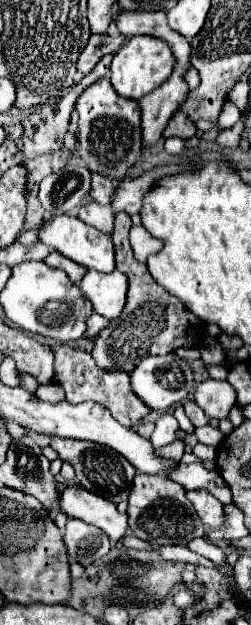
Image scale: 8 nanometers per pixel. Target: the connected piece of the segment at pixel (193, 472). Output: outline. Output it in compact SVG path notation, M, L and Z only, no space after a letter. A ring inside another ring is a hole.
M181 464L175 472L169 474L169 478L183 484L187 490L207 488L223 504L231 502L229 486L225 486L225 480L221 478L221 474L217 474L217 470L207 470L203 464Z

